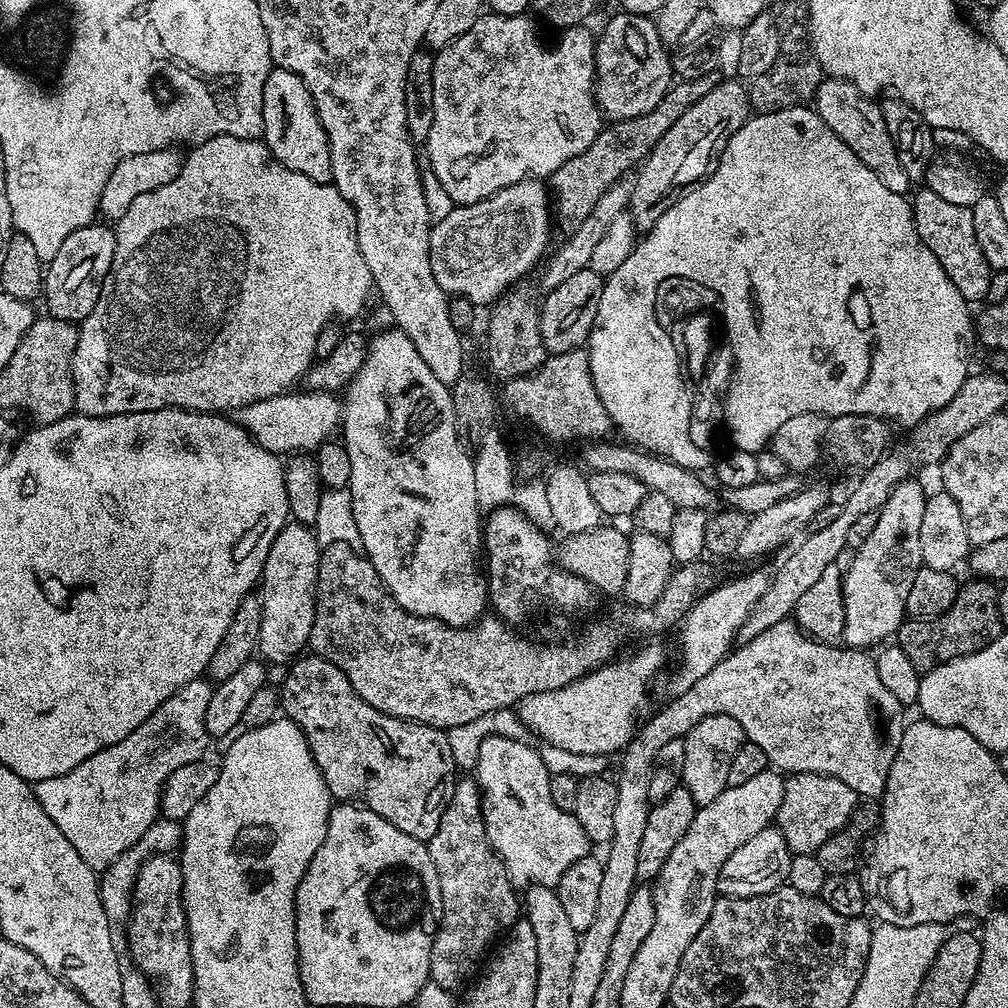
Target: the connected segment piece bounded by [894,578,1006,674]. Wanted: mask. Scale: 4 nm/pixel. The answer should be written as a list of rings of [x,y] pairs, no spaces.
[[[972,578],[969,581],[969,584],[961,583],[957,587],[956,600],[947,610],[936,616],[905,619],[897,630],[895,643],[906,654],[906,658],[914,662],[921,674],[948,664],[954,658],[980,651],[1005,631],[1006,626],[1000,620],[1000,607],[996,601],[997,585],[983,578]]]

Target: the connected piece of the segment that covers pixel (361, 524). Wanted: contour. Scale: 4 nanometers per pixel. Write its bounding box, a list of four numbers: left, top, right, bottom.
[342,326,490,626]

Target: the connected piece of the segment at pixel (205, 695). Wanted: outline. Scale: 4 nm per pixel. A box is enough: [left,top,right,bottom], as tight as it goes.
[34,678,214,870]

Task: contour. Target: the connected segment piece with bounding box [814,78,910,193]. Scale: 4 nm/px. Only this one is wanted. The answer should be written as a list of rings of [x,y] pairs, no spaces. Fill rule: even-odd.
[[[824,78],[815,92],[814,110],[822,122],[826,122],[826,126],[830,126],[830,130],[834,130],[834,134],[838,134],[838,138],[842,138],[850,150],[854,150],[857,158],[870,166],[870,170],[874,170],[874,174],[878,174],[886,186],[890,186],[890,190],[903,193],[904,187],[909,187],[908,175],[902,170],[902,162],[898,162],[890,130],[886,130],[880,104],[875,99],[861,94],[849,80]]]

